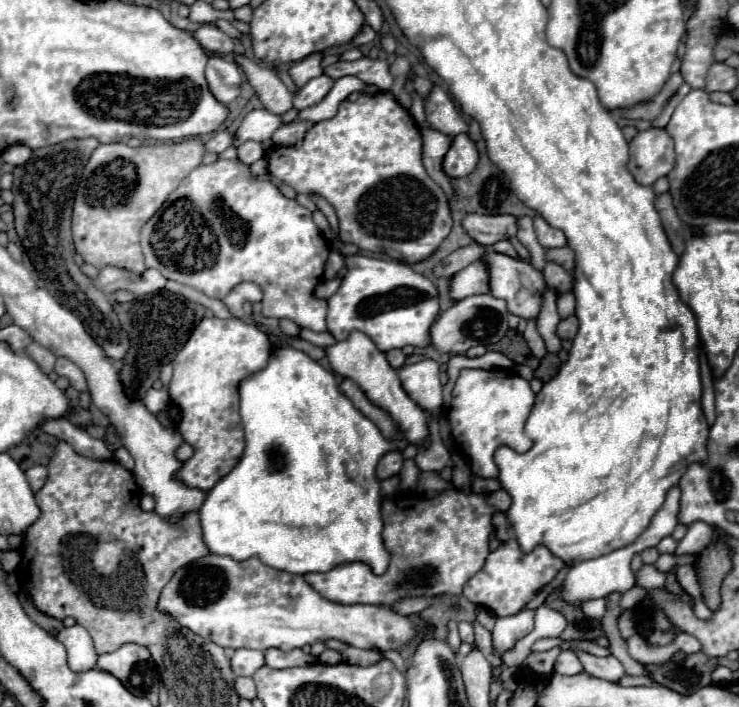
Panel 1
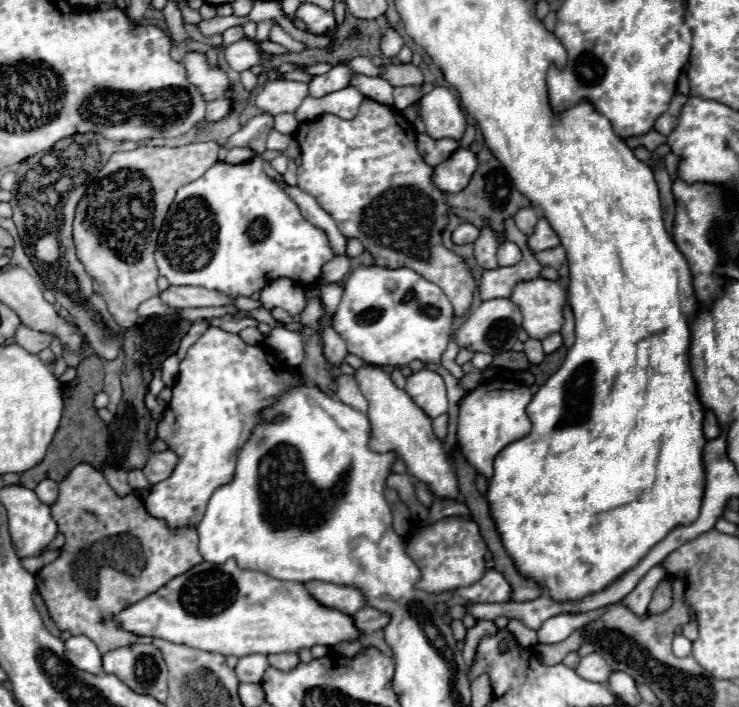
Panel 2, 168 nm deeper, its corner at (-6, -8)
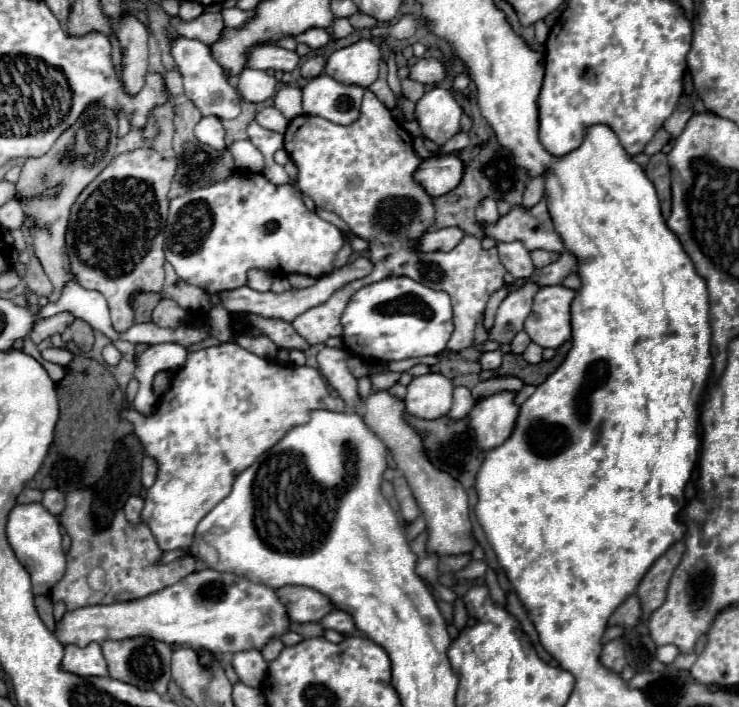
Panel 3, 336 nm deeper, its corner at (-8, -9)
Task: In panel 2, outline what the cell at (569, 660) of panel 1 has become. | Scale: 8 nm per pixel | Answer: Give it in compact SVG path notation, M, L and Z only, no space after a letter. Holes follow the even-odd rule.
M591 653L587 657L581 659L579 667L575 669L583 679L587 681L595 681L595 683L607 683L609 675L611 675L611 665L599 655L599 653Z

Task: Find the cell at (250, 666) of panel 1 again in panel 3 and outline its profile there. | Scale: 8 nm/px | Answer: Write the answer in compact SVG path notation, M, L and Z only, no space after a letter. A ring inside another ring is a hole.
M249 650L249 652L237 652L233 654L233 668L239 676L239 680L247 686L259 688L263 676L267 674L267 662L261 656L259 650Z

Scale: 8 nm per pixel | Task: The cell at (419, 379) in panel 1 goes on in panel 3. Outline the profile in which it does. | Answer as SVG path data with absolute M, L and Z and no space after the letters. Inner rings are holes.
M439 372L415 376L407 386L407 412L415 418L435 420L449 412L453 382Z

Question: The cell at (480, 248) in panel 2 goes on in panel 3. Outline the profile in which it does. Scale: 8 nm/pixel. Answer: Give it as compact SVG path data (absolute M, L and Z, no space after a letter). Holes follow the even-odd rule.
M485 198L479 206L477 206L477 222L481 226L489 226L489 224L495 224L499 220L499 214L497 214L497 202L491 200L491 198Z

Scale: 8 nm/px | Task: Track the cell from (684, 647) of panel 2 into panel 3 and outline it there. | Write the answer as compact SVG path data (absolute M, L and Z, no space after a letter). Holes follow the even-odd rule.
M667 644L667 646L659 646L657 648L657 658L665 664L671 664L679 654L679 648L675 644Z

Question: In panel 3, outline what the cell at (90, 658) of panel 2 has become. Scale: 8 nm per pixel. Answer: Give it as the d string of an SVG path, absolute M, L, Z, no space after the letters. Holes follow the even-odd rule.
M91 642L85 648L67 644L63 668L77 676L107 676L107 664L101 654L101 646L97 642Z

